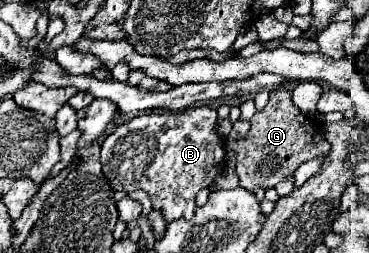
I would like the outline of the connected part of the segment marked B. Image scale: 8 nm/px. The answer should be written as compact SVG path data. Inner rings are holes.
M190 107L182 113L140 113L120 123L102 143L102 173L114 191L146 191L166 223L192 219L196 193L224 169L226 147L216 133L216 111Z

